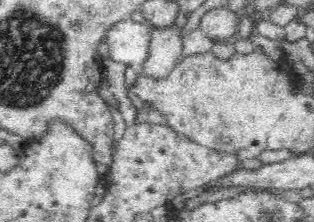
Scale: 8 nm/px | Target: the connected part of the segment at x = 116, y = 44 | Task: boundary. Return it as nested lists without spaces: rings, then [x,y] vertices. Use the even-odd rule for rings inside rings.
[[[132,17],[115,23],[104,35],[110,59],[134,68],[146,63],[149,39],[150,27]]]

